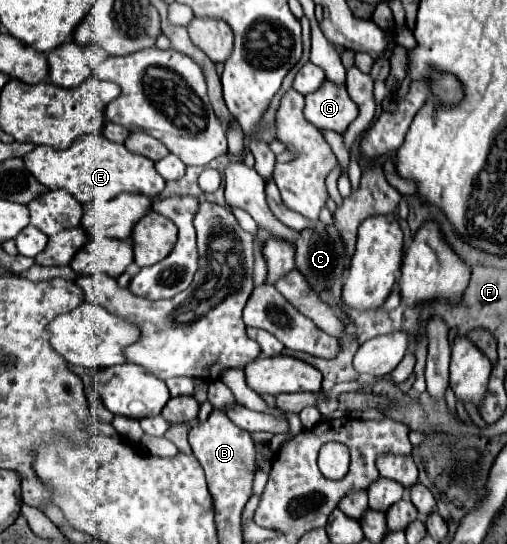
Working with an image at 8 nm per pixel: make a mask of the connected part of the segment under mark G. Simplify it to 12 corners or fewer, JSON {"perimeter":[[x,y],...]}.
{"perimeter":[[325,79],[305,95],[303,115],[317,129],[345,133],[357,105],[345,85]]}

